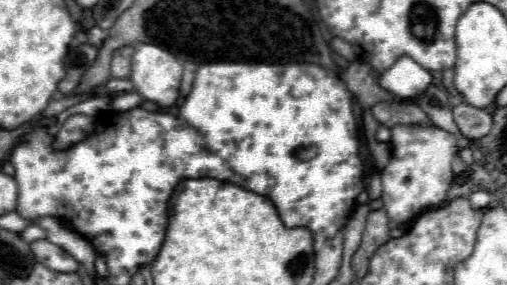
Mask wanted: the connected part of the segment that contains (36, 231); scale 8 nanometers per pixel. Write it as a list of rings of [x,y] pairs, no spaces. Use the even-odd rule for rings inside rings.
[[[31,224],[22,232],[21,237],[26,242],[31,243],[34,240],[44,239],[45,233],[40,226],[37,226],[37,224]]]

